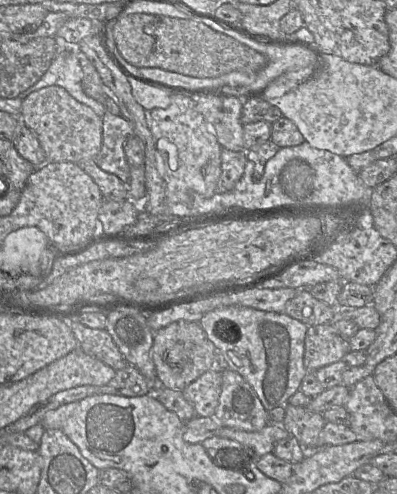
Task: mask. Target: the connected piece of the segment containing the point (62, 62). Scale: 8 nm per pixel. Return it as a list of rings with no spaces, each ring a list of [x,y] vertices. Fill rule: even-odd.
[[[59,42],[59,52],[46,73],[18,97],[24,100],[29,94],[43,87],[59,86],[102,118],[107,111],[104,104],[87,96],[82,89],[83,69],[78,60],[79,52],[77,46],[63,45]]]

